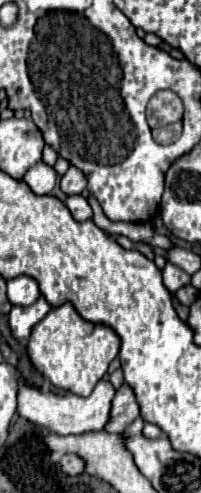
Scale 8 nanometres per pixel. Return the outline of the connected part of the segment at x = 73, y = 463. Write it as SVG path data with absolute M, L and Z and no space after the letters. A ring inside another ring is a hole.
M64 455L58 463L68 475L82 475L86 473L86 461L78 455Z

